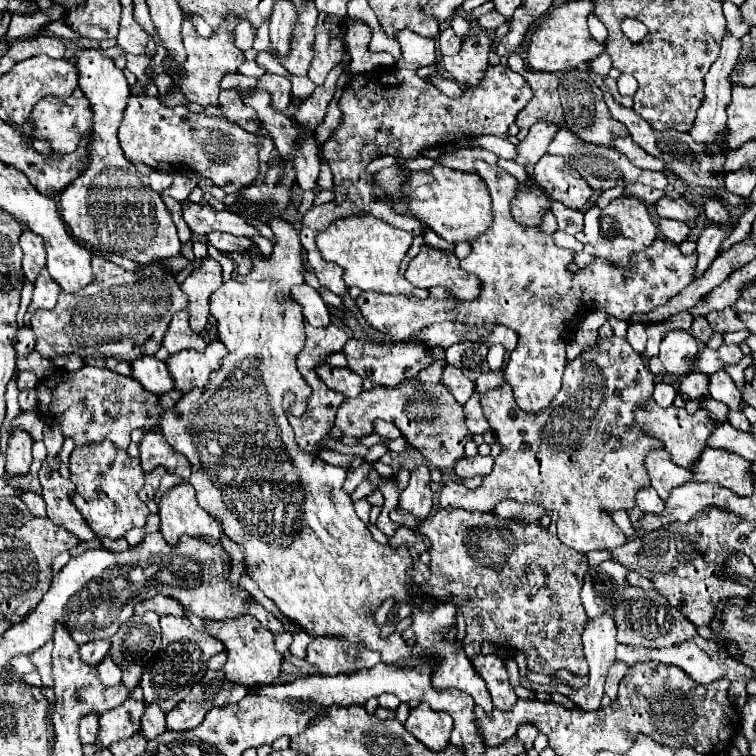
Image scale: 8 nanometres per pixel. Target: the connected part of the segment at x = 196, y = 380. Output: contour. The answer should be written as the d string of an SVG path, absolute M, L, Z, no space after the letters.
M220 341L208 343L206 351L184 351L174 353L166 359L166 365L170 367L170 375L176 383L176 391L188 393L192 389L204 389L204 385L210 379L210 373L220 367L220 359L224 357L226 349Z

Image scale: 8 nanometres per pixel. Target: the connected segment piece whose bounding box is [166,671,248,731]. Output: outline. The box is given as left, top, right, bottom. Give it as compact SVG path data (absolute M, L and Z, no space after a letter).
M206 671L202 683L194 685L190 695L166 715L166 729L186 731L198 727L212 707L237 703L247 692L248 687L242 684L224 681L222 671Z

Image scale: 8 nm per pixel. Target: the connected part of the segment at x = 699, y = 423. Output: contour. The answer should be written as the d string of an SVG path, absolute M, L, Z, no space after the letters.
M648 399L648 403L634 413L634 419L644 433L664 443L664 449L676 465L686 469L696 459L696 453L702 453L702 449L706 449L706 439L712 435L712 427L716 425L716 421L712 421L708 417L708 411L704 409L698 409L694 415L690 415L686 409L678 409L674 405L670 405L668 409L660 409L652 399Z

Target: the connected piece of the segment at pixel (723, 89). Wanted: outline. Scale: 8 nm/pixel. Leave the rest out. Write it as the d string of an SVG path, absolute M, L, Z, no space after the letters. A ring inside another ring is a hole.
M726 31L724 35L724 41L722 41L722 49L720 49L720 55L718 59L714 61L714 65L710 67L710 71L706 73L706 91L704 91L704 103L700 107L700 113L694 121L694 127L690 131L692 139L696 143L708 143L708 145L720 145L720 139L718 139L718 133L722 133L726 129L726 101L730 99L730 91L732 91L732 83L730 82L730 74L732 71L740 65L740 39L736 39L734 35L730 35L730 31Z

